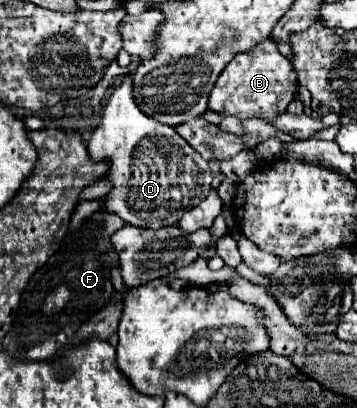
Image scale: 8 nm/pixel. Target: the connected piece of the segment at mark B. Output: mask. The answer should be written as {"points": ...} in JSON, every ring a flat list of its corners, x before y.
{"points":[[267,38,265,42,259,42,251,52,237,54,223,68,223,74,217,78,209,94,209,108,225,116,271,120,275,118,275,114,287,110,289,102,295,98,297,88,299,82,295,68,283,54,279,54,277,44]]}

